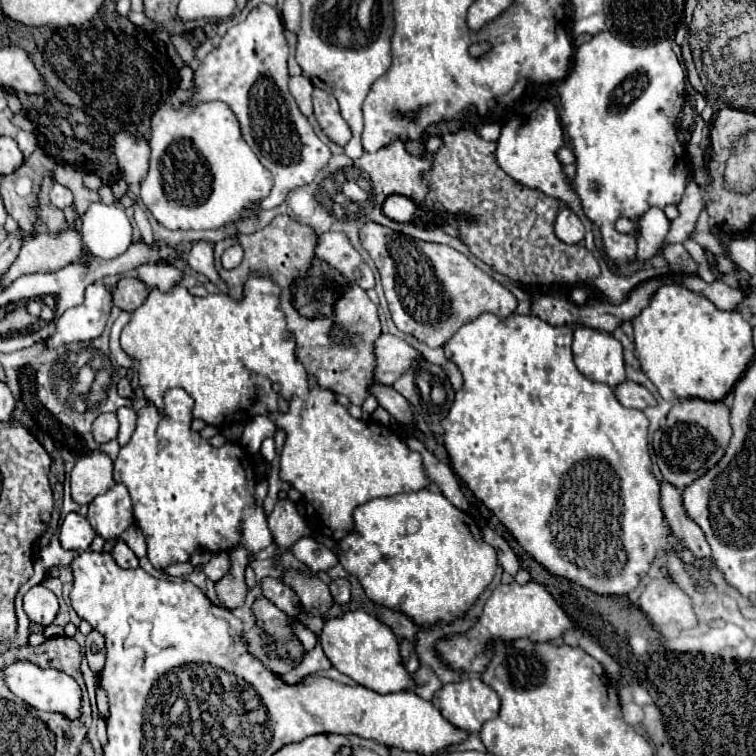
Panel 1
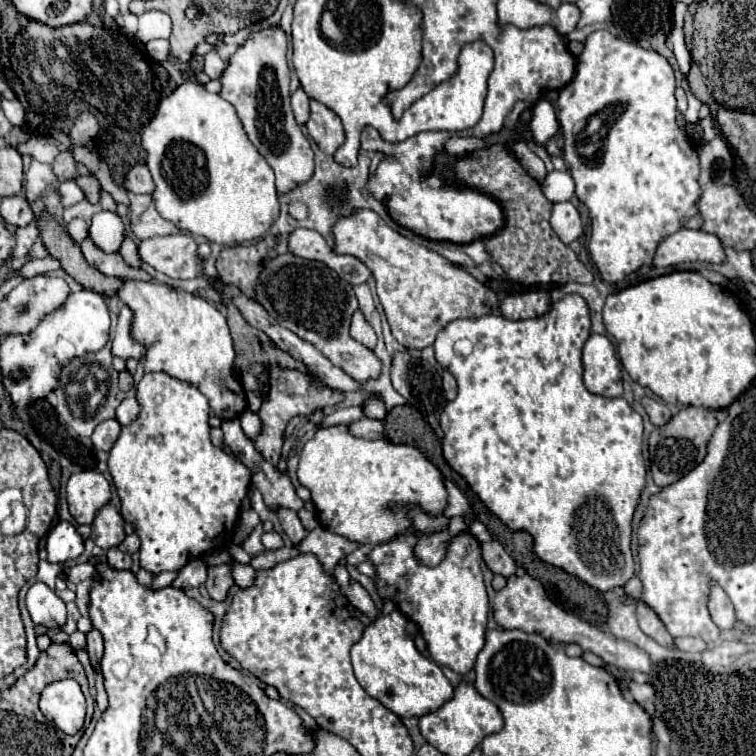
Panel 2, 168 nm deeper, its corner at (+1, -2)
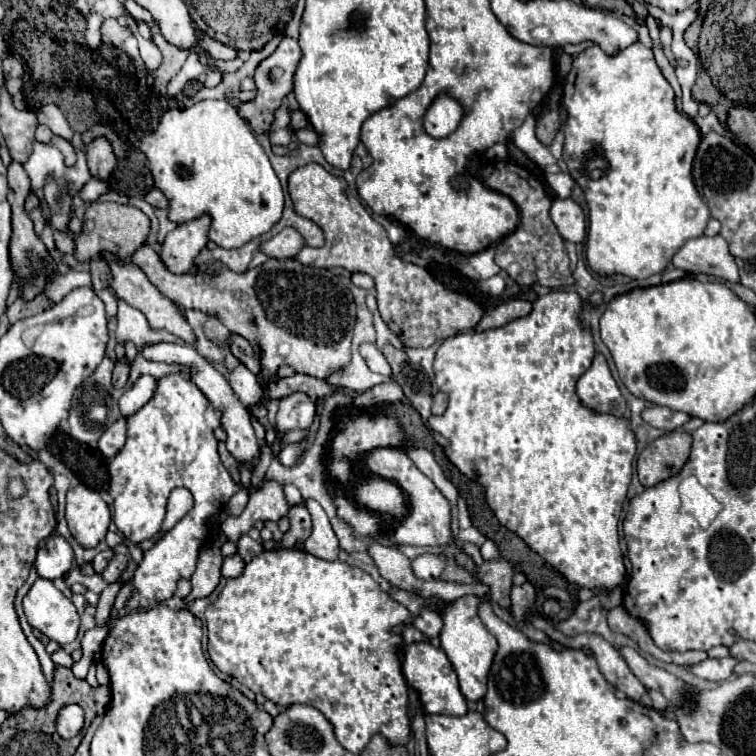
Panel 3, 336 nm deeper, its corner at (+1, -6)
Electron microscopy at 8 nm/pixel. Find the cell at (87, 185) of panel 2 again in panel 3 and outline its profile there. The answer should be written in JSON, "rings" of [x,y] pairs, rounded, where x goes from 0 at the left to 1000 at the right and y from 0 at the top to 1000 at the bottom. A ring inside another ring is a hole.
{"rings":[[[128,183],[115,193],[118,228],[128,238],[142,238],[152,222],[152,204],[139,183]]]}

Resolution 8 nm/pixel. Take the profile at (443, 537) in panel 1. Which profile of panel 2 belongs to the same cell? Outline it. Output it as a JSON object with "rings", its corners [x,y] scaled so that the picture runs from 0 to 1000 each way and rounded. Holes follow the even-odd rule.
{"rings":[[[544,672],[541,683],[546,688],[546,701],[541,701],[538,706],[528,706],[512,720],[501,720],[488,733],[488,741],[499,751],[499,780],[507,794],[525,796],[528,807],[554,828],[578,878],[615,894],[626,886],[628,870],[642,854],[642,828],[647,812],[647,791],[634,749],[636,722],[623,706],[607,706],[597,714],[591,738],[581,749],[557,749],[546,735],[546,725],[552,720],[549,701],[562,706],[583,704],[591,698],[594,688],[589,683],[573,685],[554,672]]]}

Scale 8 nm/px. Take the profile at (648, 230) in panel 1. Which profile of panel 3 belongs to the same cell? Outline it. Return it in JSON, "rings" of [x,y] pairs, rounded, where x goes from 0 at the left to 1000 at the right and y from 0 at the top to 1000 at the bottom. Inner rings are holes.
{"rings":[[[925,312],[909,317],[890,339],[888,349],[914,362],[940,362],[964,373],[978,373],[978,354],[964,336],[956,312]]]}

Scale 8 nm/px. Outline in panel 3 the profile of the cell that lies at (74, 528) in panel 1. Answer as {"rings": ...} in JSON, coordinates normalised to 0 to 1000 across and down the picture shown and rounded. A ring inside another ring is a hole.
{"rings":[[[70,706],[62,714],[60,728],[54,725],[49,730],[46,751],[49,751],[54,765],[73,767],[73,765],[81,765],[94,751],[97,741],[99,741],[99,733],[97,733],[97,725],[94,725],[91,714],[81,706]]]}

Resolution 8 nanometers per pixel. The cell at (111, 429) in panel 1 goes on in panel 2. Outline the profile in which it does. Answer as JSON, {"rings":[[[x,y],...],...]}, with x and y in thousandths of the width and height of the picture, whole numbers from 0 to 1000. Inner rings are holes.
{"rings":[[[139,556],[126,566],[120,582],[128,595],[144,598],[147,590],[152,587],[152,582],[157,579],[157,574],[160,574],[160,561],[155,556]]]}

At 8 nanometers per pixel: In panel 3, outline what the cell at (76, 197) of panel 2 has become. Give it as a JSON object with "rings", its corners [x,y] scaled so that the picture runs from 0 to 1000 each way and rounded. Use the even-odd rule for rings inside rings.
{"rings":[[[120,235],[107,251],[104,251],[104,262],[110,265],[110,267],[115,267],[115,270],[120,270],[120,267],[126,267],[136,254],[142,254],[144,251],[144,241],[134,241],[134,238],[126,238],[126,235]]]}

